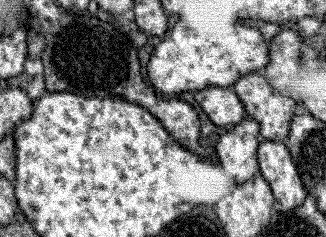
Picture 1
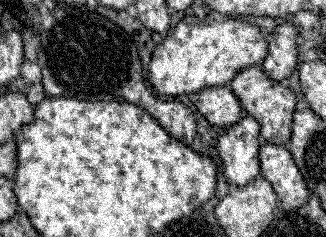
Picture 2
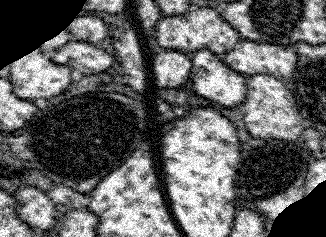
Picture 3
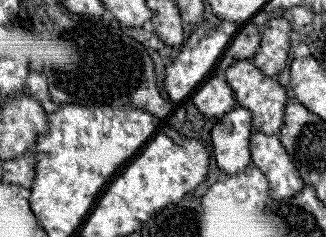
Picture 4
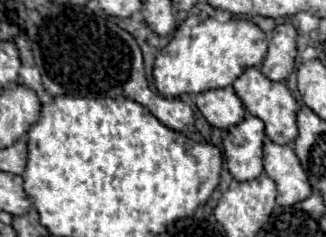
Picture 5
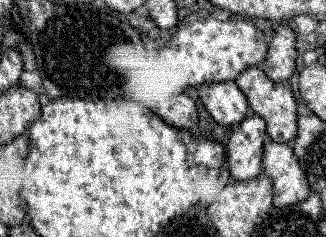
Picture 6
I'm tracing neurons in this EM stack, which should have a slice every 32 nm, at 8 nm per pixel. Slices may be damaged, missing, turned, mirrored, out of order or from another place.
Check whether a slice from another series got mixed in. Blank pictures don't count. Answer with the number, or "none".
none

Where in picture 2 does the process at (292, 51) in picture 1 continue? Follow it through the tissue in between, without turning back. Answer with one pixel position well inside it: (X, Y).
(281, 63)

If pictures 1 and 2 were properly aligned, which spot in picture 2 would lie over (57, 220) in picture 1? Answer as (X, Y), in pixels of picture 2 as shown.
(56, 216)

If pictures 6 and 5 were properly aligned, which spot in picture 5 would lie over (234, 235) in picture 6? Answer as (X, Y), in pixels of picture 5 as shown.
(242, 236)

